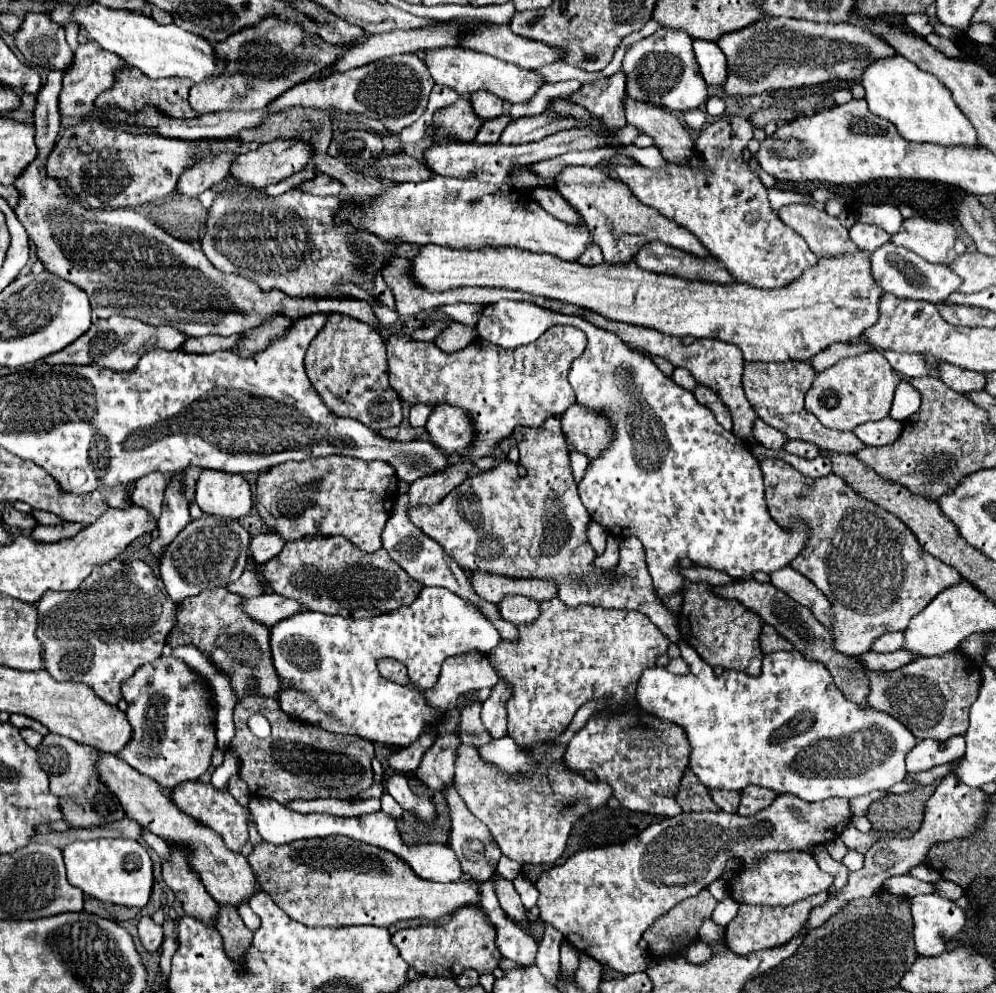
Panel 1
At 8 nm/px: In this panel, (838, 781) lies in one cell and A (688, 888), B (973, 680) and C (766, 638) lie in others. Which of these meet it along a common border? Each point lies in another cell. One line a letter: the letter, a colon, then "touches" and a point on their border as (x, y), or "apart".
A: touches (812, 801)
B: touches (895, 718)
C: touches (778, 650)

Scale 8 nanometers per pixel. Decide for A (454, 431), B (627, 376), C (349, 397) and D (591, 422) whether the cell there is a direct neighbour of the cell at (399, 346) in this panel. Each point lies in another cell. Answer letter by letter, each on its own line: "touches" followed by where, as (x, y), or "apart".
A: touches (470, 419)
B: touches (542, 334)
C: touches (388, 374)
D: touches (568, 408)

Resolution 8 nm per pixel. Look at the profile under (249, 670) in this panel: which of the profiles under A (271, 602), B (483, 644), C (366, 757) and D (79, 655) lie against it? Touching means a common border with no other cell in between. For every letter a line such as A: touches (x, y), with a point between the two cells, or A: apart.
A: touches (251, 616)
B: touches (277, 674)
C: touches (257, 696)
D: touches (174, 624)

